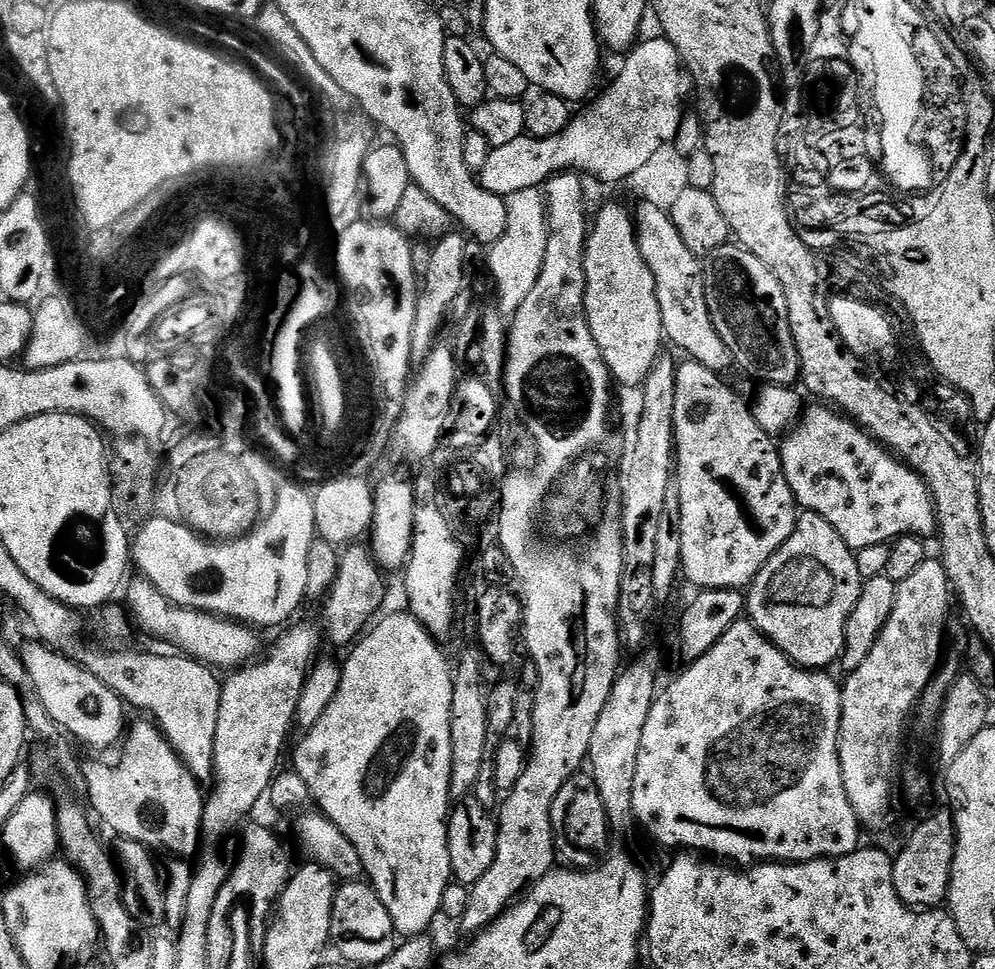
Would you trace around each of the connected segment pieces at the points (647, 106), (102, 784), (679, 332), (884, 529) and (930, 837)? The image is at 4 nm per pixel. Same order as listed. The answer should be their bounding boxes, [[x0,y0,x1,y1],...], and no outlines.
[[482,36,694,198],[88,722,206,858],[638,203,732,373],[780,406,938,550],[894,811,956,910]]

